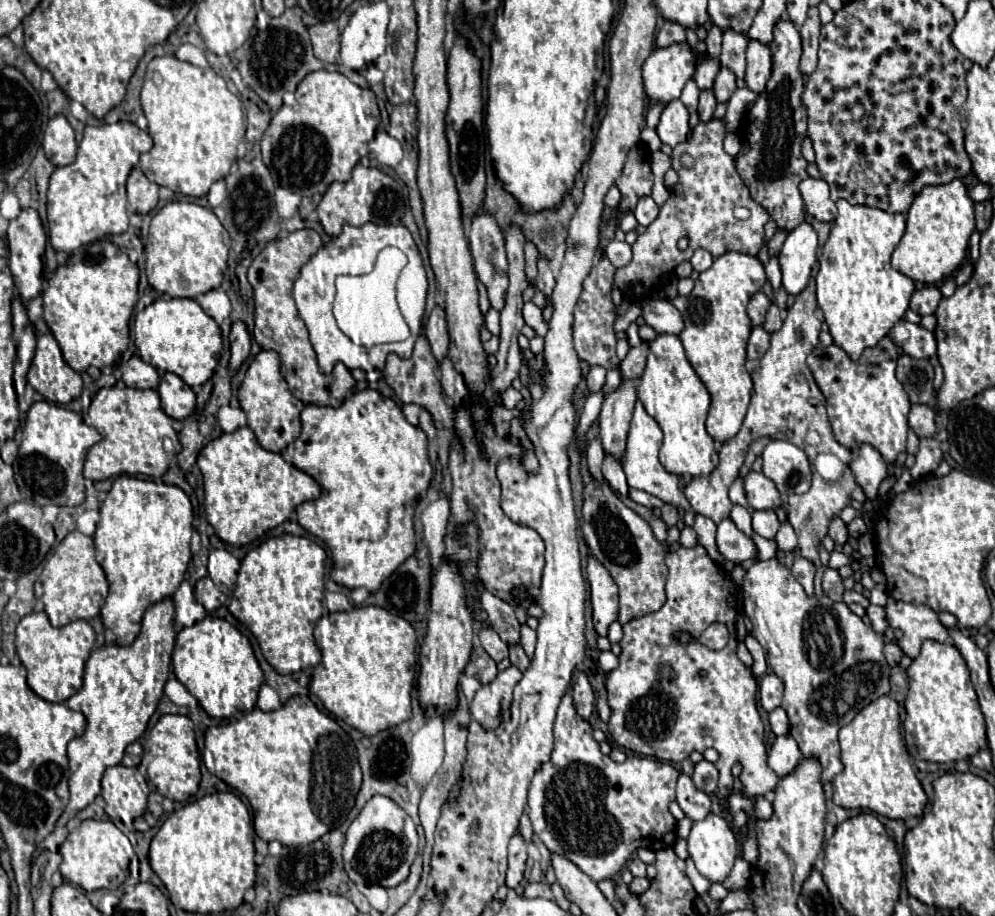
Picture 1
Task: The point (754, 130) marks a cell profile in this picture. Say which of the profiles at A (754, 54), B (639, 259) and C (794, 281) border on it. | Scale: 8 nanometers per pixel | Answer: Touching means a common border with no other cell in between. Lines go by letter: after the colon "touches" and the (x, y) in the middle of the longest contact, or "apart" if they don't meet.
A: touches (771, 69)
B: touches (749, 190)
C: touches (795, 226)

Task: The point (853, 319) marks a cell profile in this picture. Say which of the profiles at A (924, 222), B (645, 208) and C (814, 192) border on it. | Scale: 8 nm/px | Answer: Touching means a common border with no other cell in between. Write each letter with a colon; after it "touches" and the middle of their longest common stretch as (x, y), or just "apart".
A: touches (893, 252)
B: apart
C: touches (836, 212)

